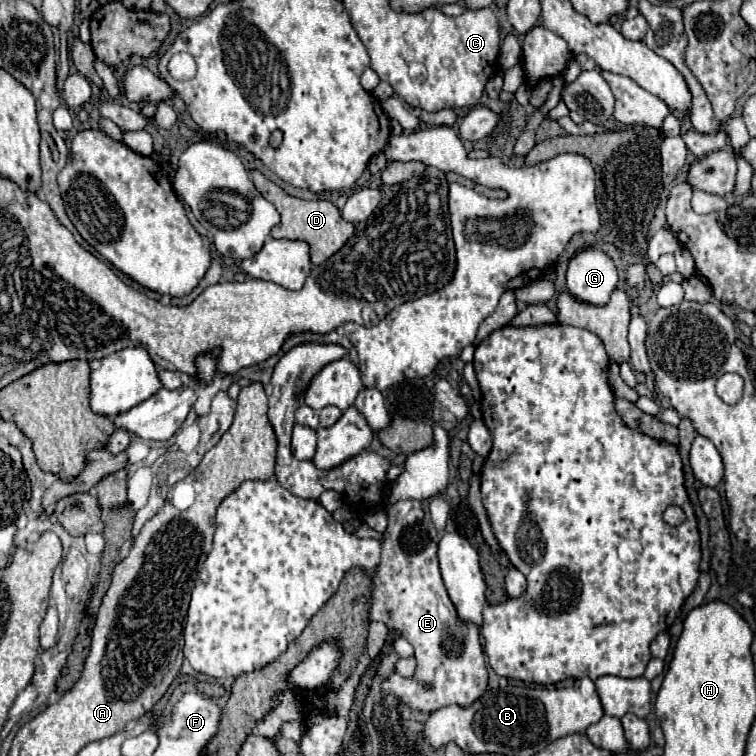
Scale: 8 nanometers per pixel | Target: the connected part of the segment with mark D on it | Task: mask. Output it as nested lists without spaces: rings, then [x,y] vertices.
[[[251,172],[251,180],[255,188],[277,208],[281,214],[281,222],[273,228],[271,236],[273,238],[289,238],[289,240],[305,240],[309,244],[309,254],[311,254],[311,264],[319,266],[325,262],[329,256],[333,256],[347,240],[353,236],[353,224],[345,222],[341,218],[341,212],[335,208],[333,202],[329,200],[299,200],[289,194],[285,194],[277,184],[267,180],[261,172]]]

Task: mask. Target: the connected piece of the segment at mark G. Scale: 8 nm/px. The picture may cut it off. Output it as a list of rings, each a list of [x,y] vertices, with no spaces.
[[[599,250],[577,252],[567,270],[567,292],[583,304],[607,304],[617,288],[613,260]]]

